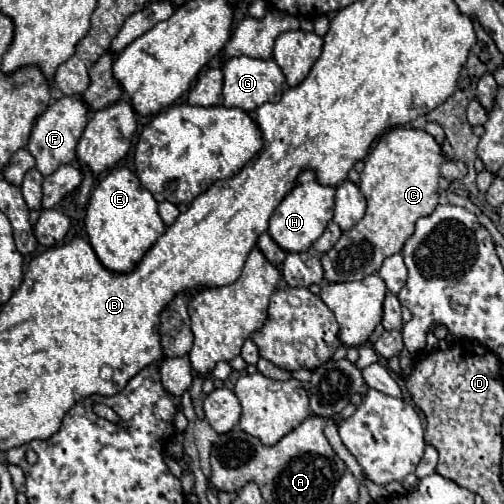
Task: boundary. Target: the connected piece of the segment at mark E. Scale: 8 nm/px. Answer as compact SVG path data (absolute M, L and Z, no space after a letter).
M115 168L97 184L87 204L85 230L97 258L105 268L113 272L131 272L137 266L143 254L165 232L157 206L159 204L151 192L141 186L137 174L129 168Z

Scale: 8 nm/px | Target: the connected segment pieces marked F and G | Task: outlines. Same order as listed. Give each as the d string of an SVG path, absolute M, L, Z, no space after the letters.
M63 96L61 100L55 100L47 106L47 110L37 118L31 136L29 136L29 152L35 158L35 168L43 174L49 176L53 174L59 166L73 164L75 162L75 146L85 130L87 124L87 106L79 96Z
M237 56L225 62L223 66L223 106L225 108L241 108L245 112L253 112L257 106L265 102L279 102L285 90L285 76L275 60L257 60L249 56Z

